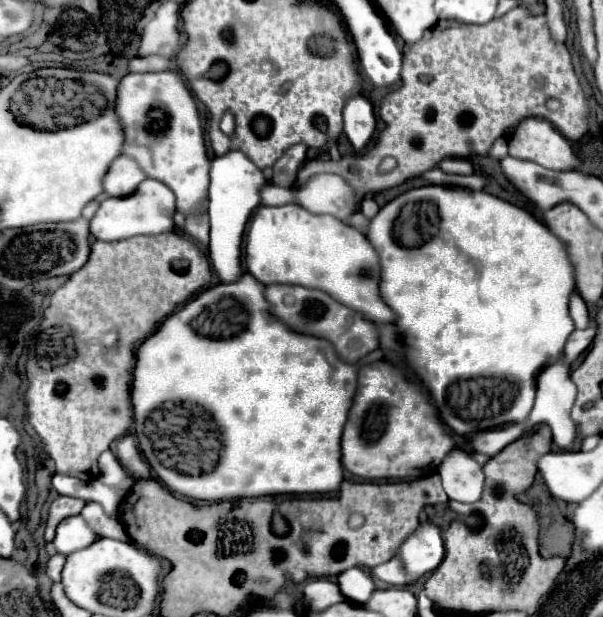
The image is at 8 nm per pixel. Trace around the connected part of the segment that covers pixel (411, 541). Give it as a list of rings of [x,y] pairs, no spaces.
[[[422,522],[418,530],[412,532],[398,546],[394,556],[402,560],[404,570],[412,580],[434,572],[444,558],[444,542],[440,538],[440,528],[430,522]]]

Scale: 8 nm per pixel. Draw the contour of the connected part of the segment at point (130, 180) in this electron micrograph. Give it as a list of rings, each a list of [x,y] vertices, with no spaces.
[[[118,156],[110,164],[108,174],[102,178],[102,188],[108,196],[128,196],[138,188],[138,184],[144,178],[146,174],[138,168],[138,164],[132,158]]]

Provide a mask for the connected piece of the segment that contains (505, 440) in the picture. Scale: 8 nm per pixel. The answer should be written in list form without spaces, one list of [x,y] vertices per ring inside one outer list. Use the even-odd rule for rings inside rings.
[[[510,424],[506,428],[500,430],[486,430],[486,432],[478,432],[472,440],[472,448],[474,452],[484,452],[488,456],[498,454],[504,446],[508,446],[510,442],[518,440],[522,436],[522,426],[518,424]]]

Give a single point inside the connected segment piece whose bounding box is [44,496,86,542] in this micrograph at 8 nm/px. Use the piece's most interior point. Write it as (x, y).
(62, 507)

